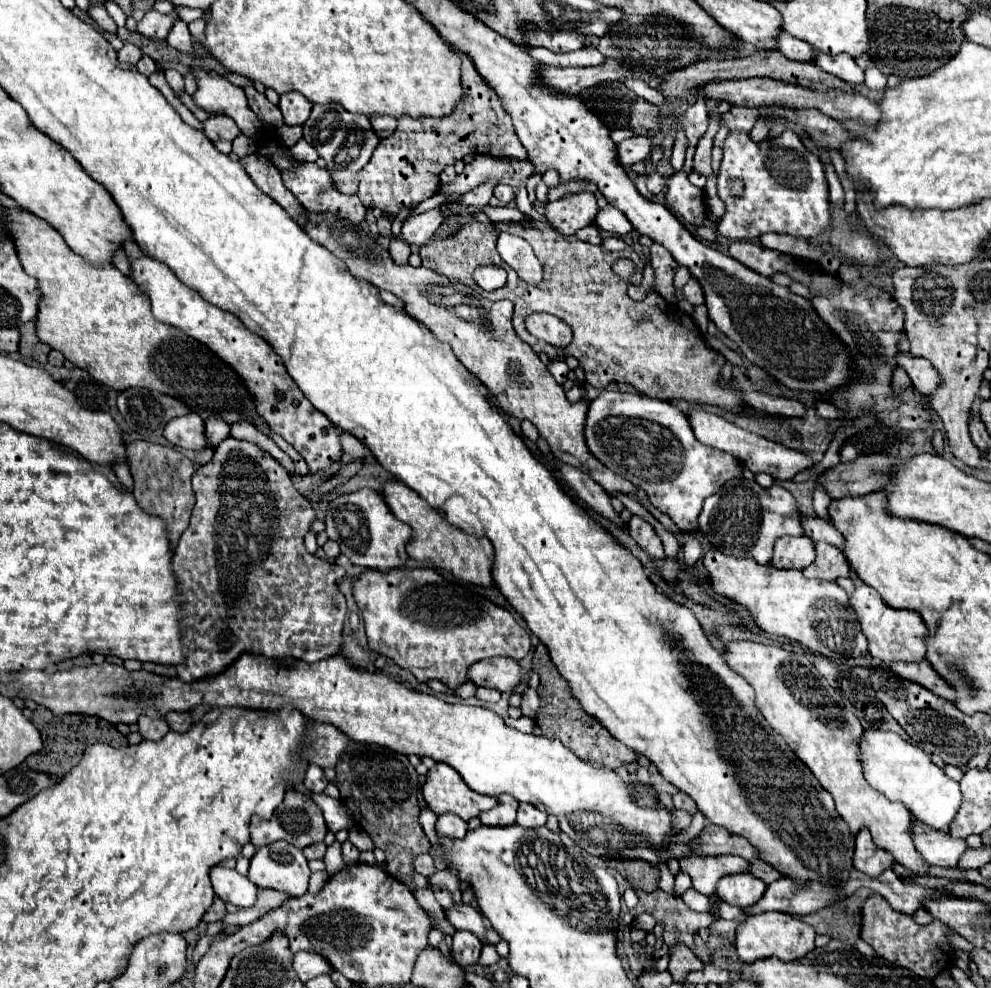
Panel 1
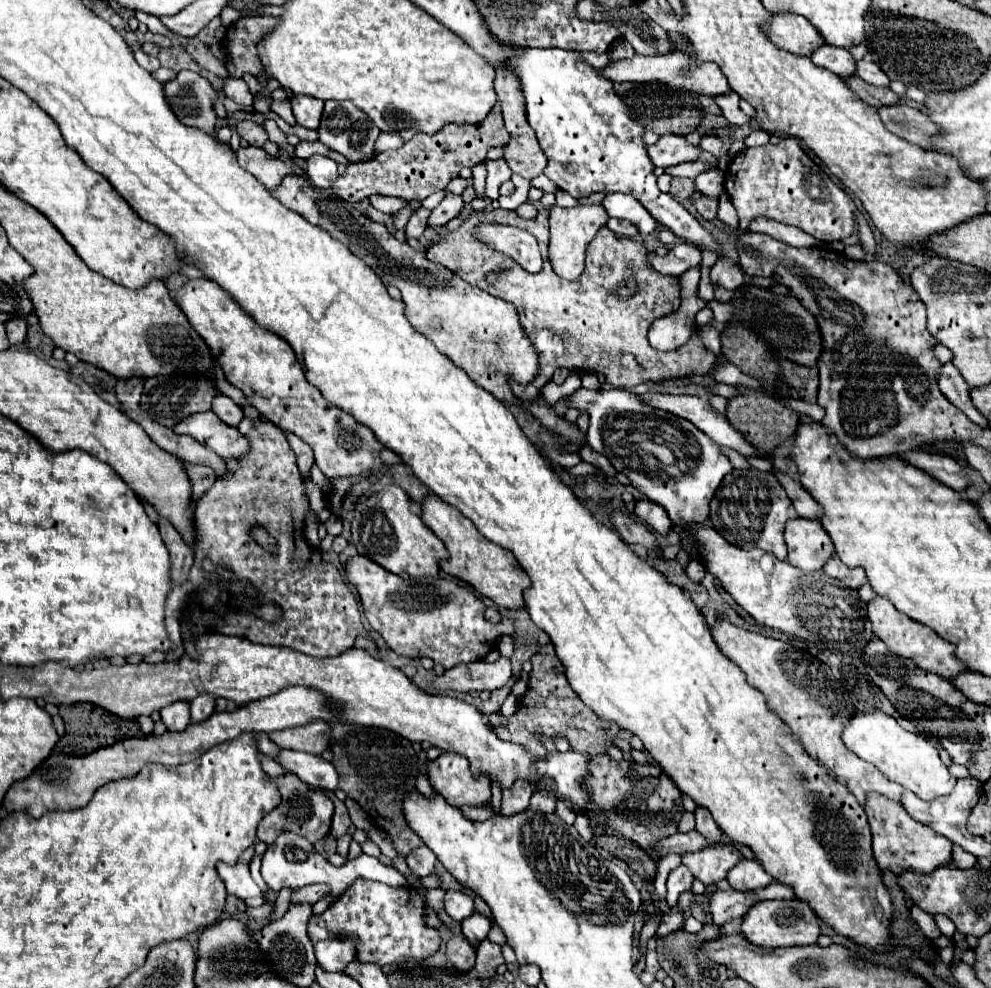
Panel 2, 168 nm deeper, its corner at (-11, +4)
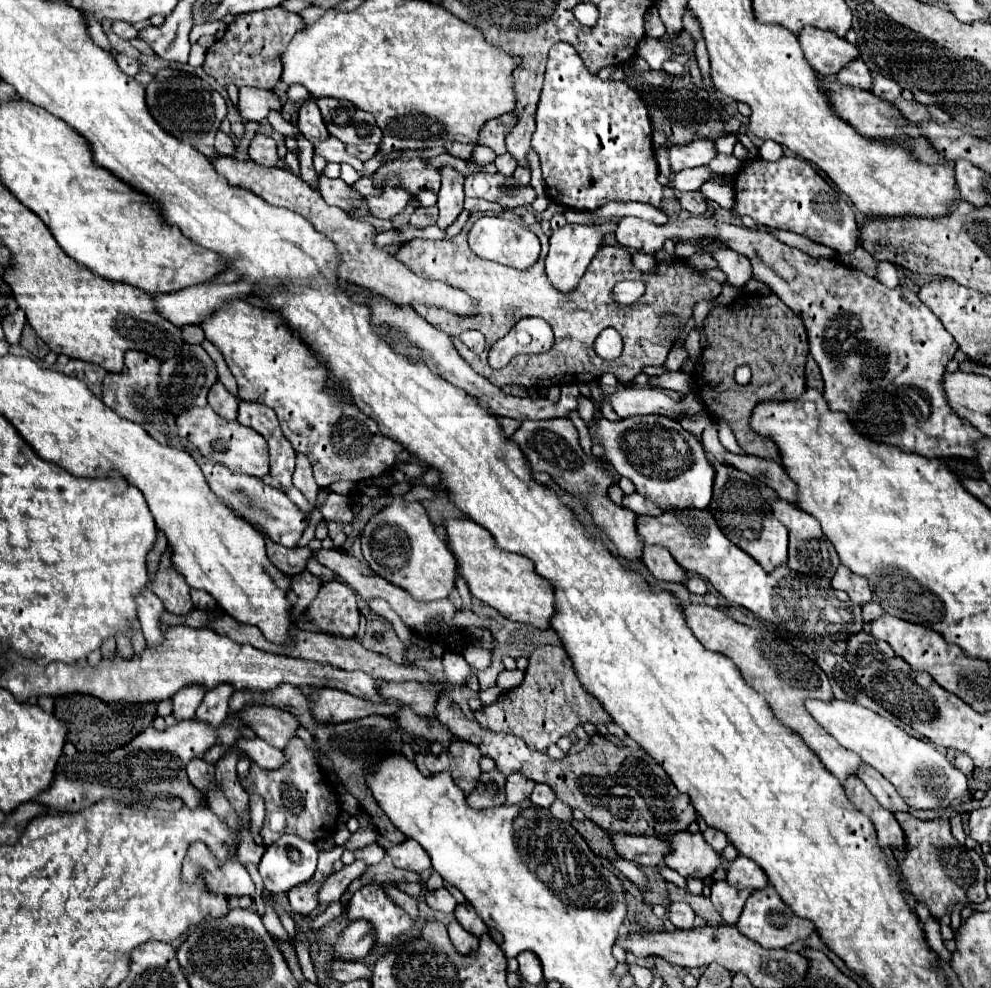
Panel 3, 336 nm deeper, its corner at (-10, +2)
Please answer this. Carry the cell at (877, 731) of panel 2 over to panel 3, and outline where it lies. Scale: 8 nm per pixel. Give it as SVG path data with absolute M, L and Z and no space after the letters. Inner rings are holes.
M805 701L807 711L813 719L837 739L837 743L849 751L855 751L867 765L877 769L885 779L893 783L899 795L915 809L939 809L949 805L951 799L959 797L967 789L967 777L955 769L943 753L939 753L931 743L907 735L901 727L881 717L879 713L865 709L857 703L837 701Z

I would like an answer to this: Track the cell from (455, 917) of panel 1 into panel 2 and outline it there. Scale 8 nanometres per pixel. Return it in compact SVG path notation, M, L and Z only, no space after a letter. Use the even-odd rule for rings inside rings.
M446 891L444 909L454 921L464 921L466 917L470 917L476 911L474 901L468 895L464 895L462 891Z

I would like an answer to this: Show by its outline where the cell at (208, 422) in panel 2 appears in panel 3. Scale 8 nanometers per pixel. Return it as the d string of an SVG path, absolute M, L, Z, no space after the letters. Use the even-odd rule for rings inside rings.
M209 405L183 411L177 417L177 433L179 437L189 439L211 461L223 463L229 469L235 469L237 473L243 473L243 475L251 475L251 477L267 475L269 453L267 453L265 439L257 431L243 427L237 421L227 421L219 417Z

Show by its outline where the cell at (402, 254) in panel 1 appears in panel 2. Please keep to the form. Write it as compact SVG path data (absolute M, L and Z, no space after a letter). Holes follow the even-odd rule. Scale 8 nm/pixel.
M418 207L418 209L412 213L412 217L410 217L410 221L408 221L406 229L404 229L406 235L418 239L418 237L424 233L424 229L428 227L428 215L430 215L430 211L428 211L426 207Z

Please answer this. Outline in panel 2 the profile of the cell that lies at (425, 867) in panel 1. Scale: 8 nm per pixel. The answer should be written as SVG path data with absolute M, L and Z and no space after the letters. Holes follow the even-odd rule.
M422 845L422 847L418 847L416 851L412 851L406 857L406 863L412 869L412 873L416 873L418 877L426 877L426 875L432 875L434 873L436 855L426 845Z

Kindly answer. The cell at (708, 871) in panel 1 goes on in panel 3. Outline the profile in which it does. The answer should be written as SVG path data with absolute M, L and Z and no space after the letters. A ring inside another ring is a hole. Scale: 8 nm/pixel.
M675 833L667 837L673 851L665 857L667 867L683 877L707 879L723 863L723 857L703 839L701 833Z

